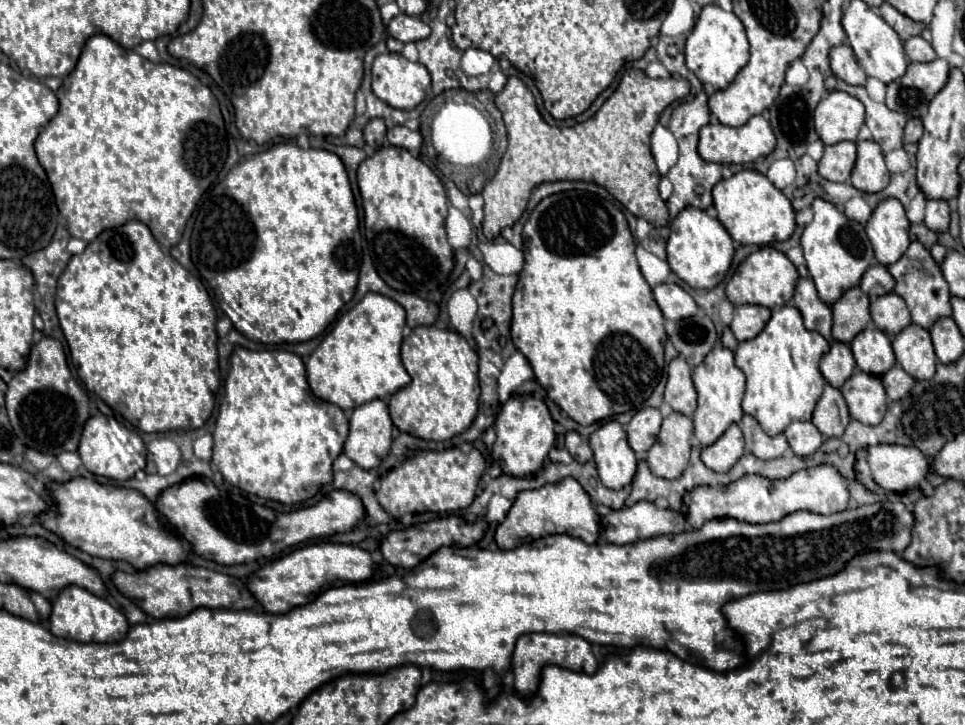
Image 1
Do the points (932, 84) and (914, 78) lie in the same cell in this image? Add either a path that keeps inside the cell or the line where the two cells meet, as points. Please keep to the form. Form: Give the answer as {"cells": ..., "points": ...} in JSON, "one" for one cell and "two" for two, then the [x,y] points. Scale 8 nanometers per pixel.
{"cells":"one","points":[[926,77]]}

